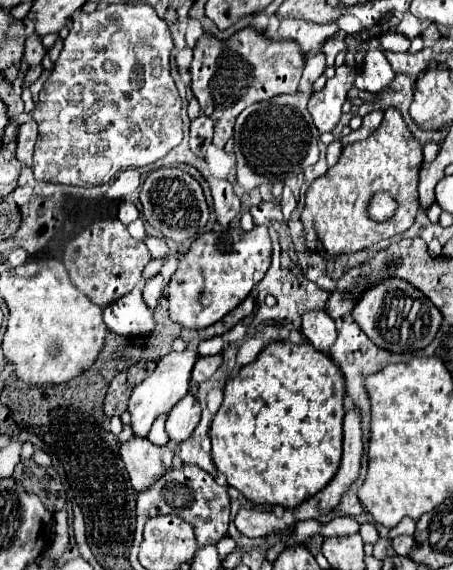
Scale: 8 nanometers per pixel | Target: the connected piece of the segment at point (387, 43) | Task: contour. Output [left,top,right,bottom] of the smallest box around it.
[379,33,411,53]

